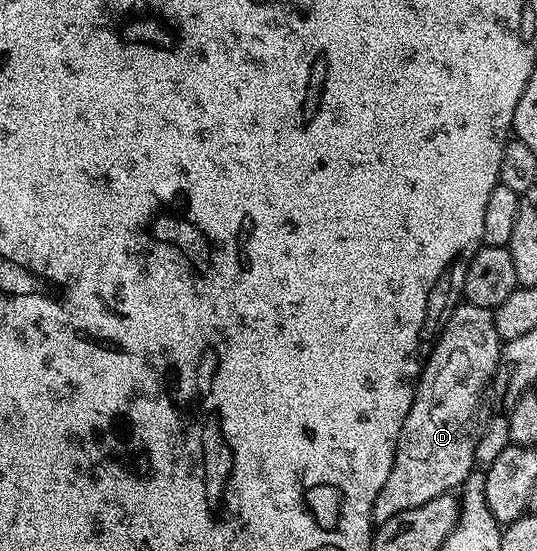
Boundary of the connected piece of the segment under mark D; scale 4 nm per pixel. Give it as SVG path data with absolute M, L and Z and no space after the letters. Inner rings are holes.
M457 304L416 382L414 403L398 438L394 467L374 503L373 522L385 521L402 511L422 507L422 503L430 503L438 495L459 490L473 476L480 404L484 401L484 392L487 389L489 392L493 384L501 348L493 310Z

